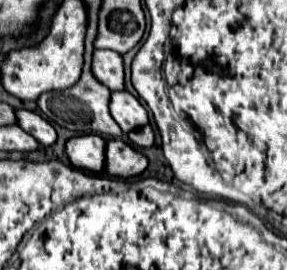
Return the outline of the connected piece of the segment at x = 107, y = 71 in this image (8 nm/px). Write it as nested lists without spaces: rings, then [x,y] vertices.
[[[97,49],[93,53],[93,75],[111,91],[123,89],[123,59],[115,51]]]

